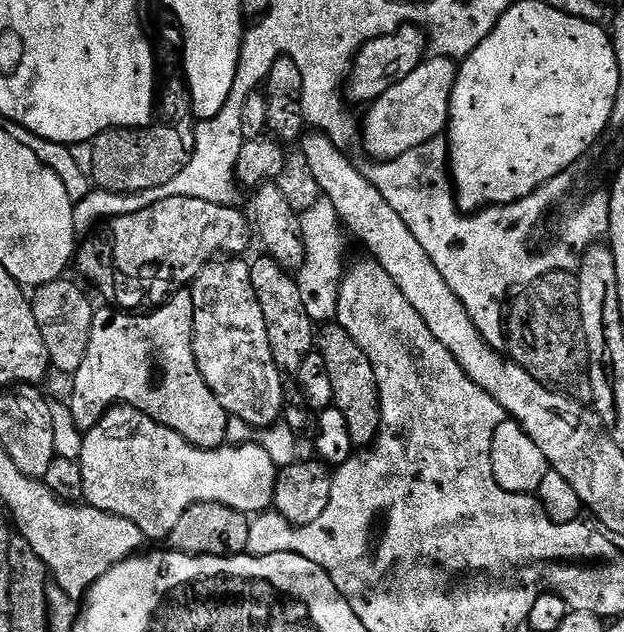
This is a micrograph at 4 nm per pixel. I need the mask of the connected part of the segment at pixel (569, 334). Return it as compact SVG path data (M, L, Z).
M550 272L523 286L515 296L511 298L512 306L506 309L507 356L534 375L538 383L553 389L555 393L570 397L573 401L591 402L588 344L582 327L575 276Z

